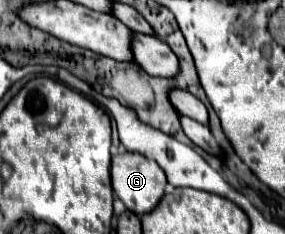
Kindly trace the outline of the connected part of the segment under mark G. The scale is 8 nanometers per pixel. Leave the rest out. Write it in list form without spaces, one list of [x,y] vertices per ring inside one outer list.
[[[135,152],[113,156],[111,180],[117,198],[127,206],[127,210],[139,216],[157,206],[167,186],[161,166]]]

